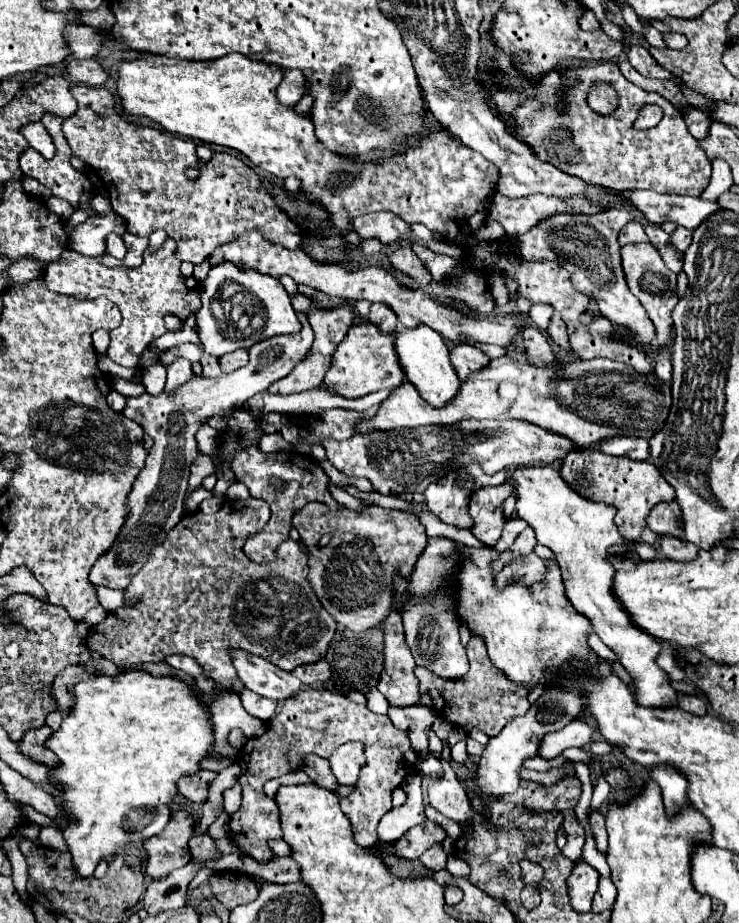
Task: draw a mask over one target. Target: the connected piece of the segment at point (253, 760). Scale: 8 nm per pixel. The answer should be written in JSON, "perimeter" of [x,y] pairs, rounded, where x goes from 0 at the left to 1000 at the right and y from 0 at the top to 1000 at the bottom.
{"perimeter":[[[409,748],[379,765],[379,771],[373,771],[373,776],[363,782],[363,789],[355,797],[338,800],[330,806],[330,821],[322,821],[322,828],[327,832],[327,839],[322,843],[327,852],[327,873],[311,884],[309,895],[314,910],[327,919],[333,927],[360,936],[371,932],[363,910],[382,908],[376,873],[355,858],[357,847],[371,841],[398,836],[406,832],[414,817],[444,821],[455,808],[474,802],[487,802],[493,806],[495,828],[487,834],[479,858],[471,865],[460,865],[460,878],[474,888],[479,912],[484,917],[503,917],[512,912],[509,895],[514,886],[530,875],[530,854],[544,849],[566,823],[563,815],[555,810],[552,795],[539,791],[525,776],[512,776],[498,765],[474,761],[460,752],[444,748]]]}

